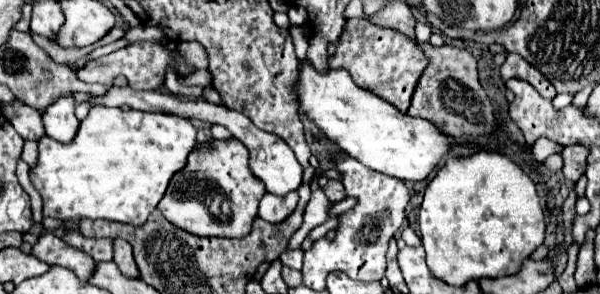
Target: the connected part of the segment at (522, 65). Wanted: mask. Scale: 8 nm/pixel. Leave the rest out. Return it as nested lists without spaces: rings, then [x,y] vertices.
[[[509,53],[507,61],[501,65],[501,79],[527,79],[527,83],[531,83],[541,95],[545,95],[545,99],[553,99],[557,95],[555,87],[551,83],[547,83],[547,79],[543,79],[543,75],[539,75],[539,71],[535,71],[535,67],[531,67],[521,55]]]

